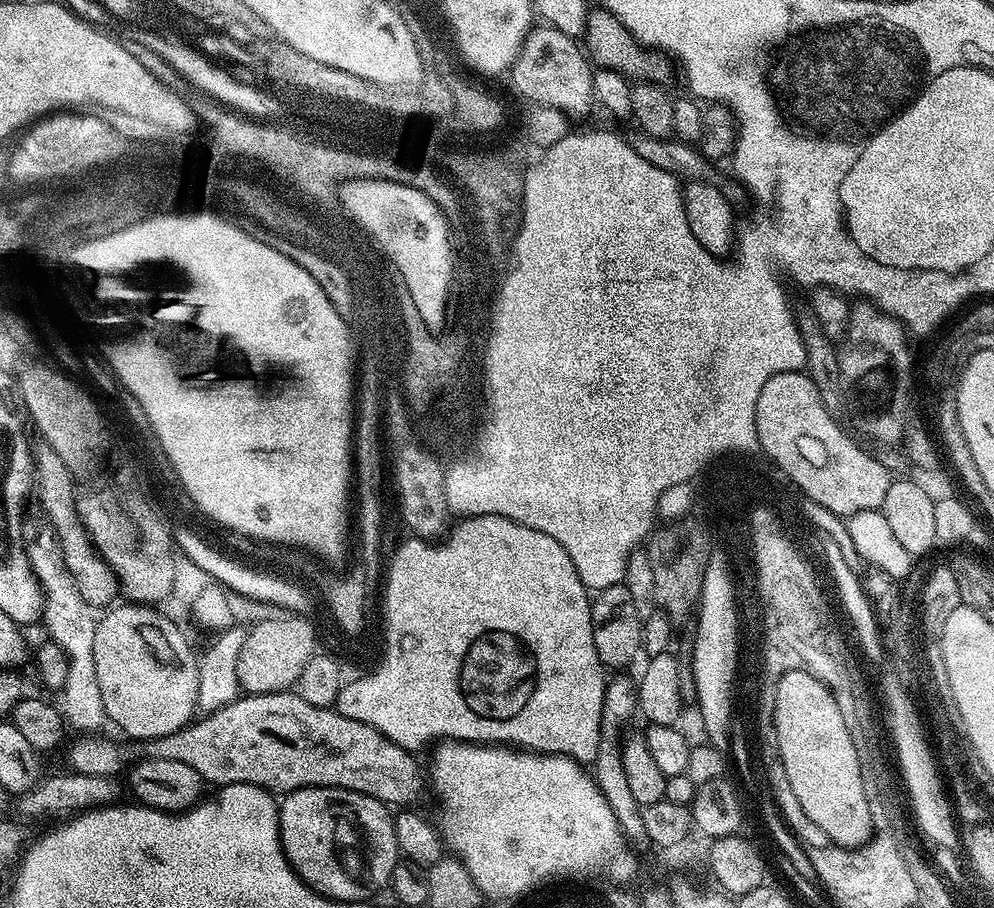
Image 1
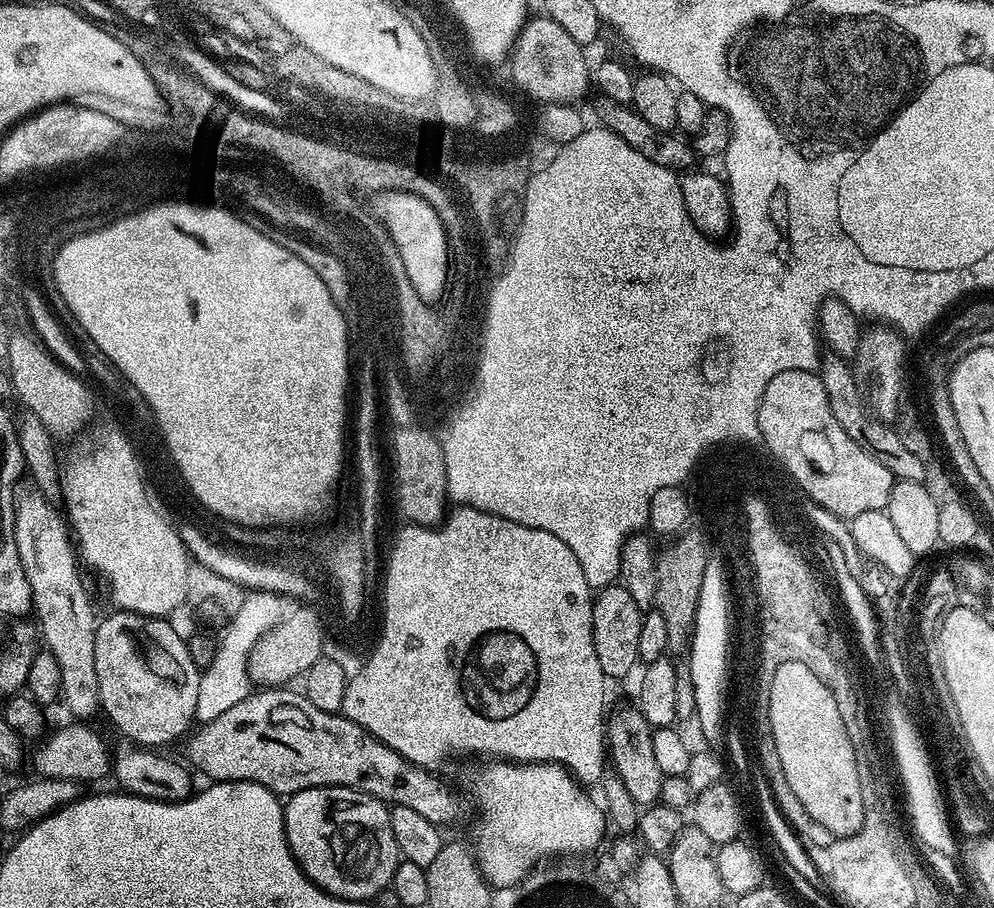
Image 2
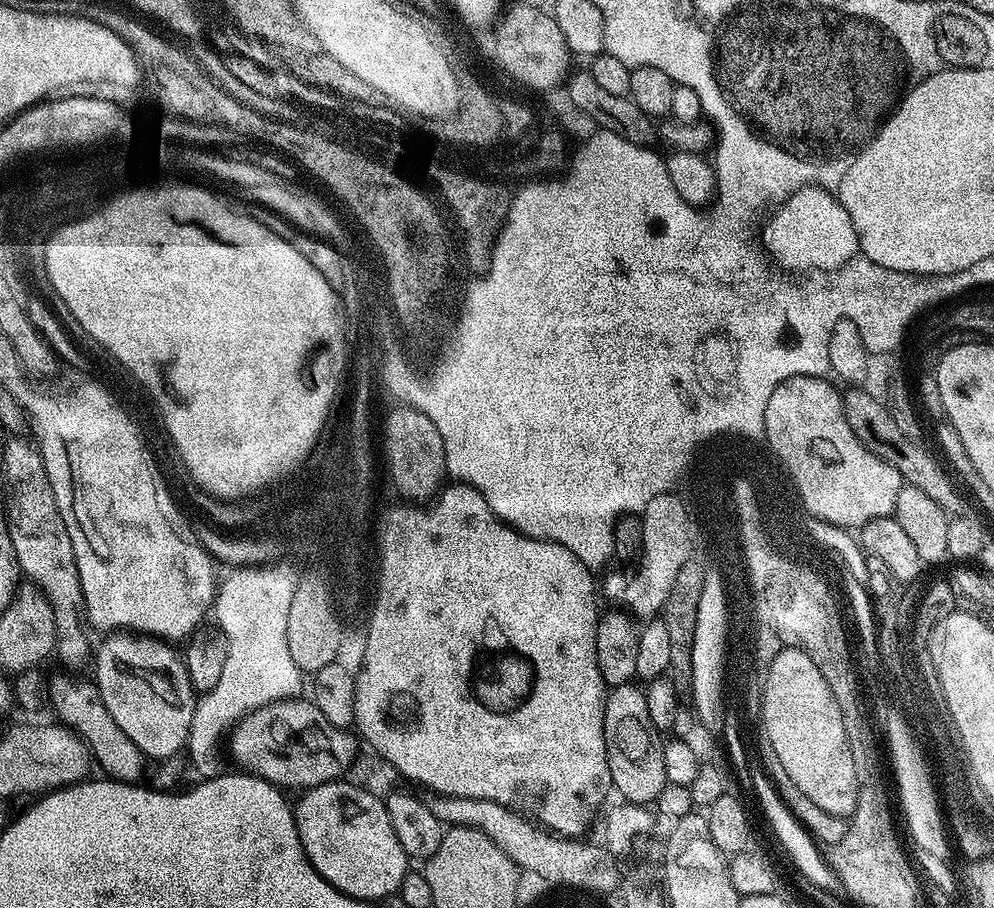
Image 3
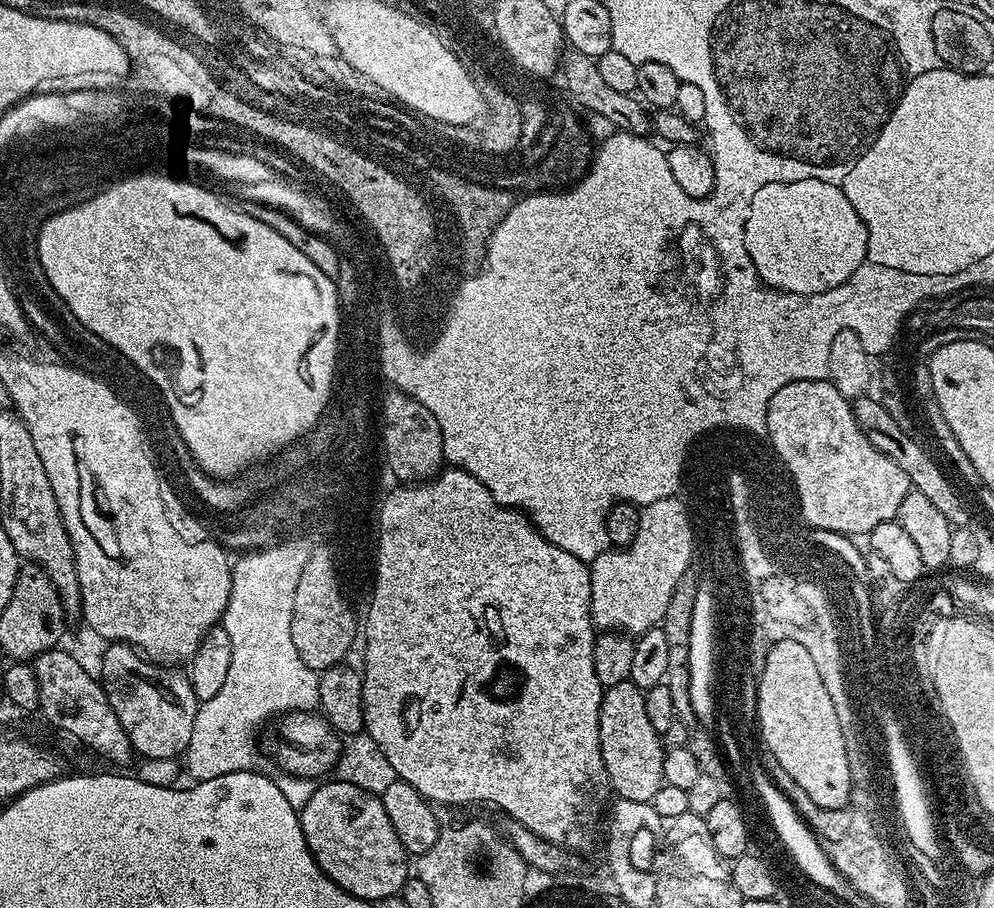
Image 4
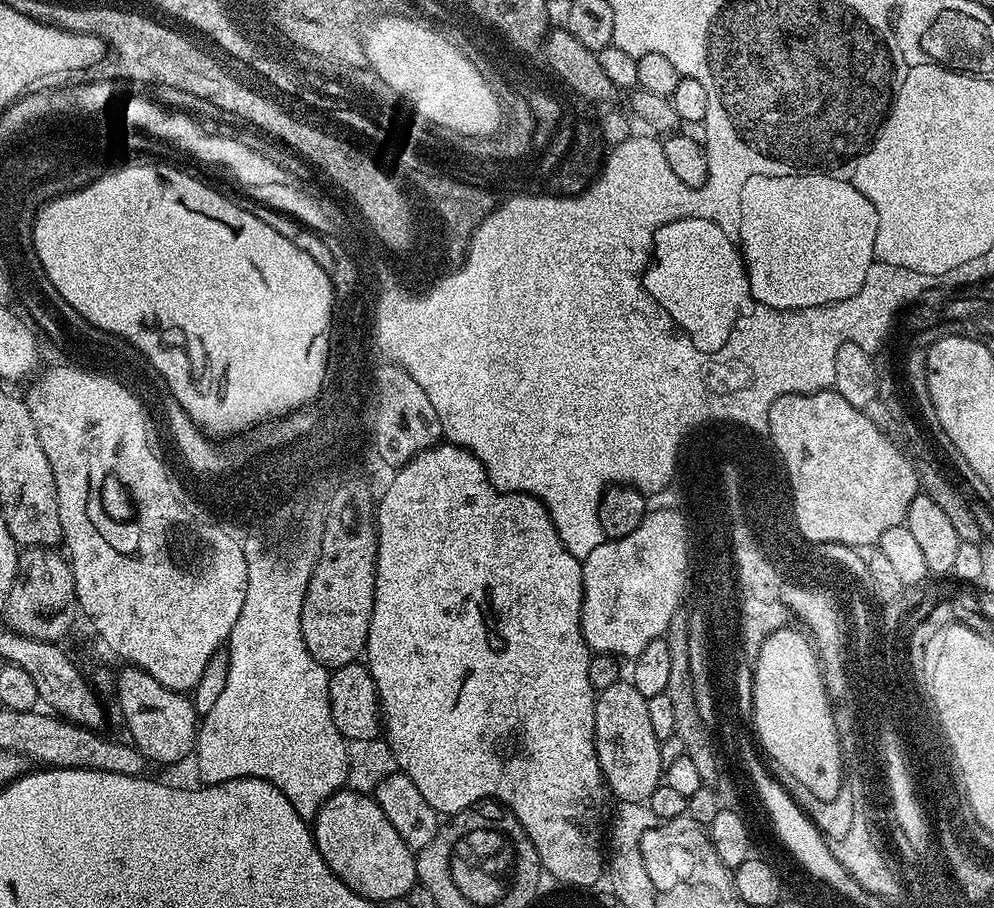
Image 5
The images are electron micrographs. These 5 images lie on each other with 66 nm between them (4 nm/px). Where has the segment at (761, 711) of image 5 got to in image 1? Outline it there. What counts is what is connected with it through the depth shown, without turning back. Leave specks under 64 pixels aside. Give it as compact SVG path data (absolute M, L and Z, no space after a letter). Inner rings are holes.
M786 673L777 686L775 728L786 778L789 779L790 789L794 790L794 798L802 805L803 812L818 826L822 826L829 841L837 849L857 850L867 845L873 835L872 815L862 788L858 752L854 750L856 740L849 721L842 716L842 710L838 708L831 688L808 673Z

